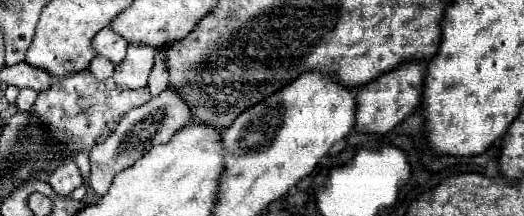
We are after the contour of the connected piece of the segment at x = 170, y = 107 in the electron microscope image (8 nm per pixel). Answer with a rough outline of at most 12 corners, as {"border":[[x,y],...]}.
{"border":[[166,86],[90,150],[88,184],[104,196],[118,172],[168,142],[192,108]]}

